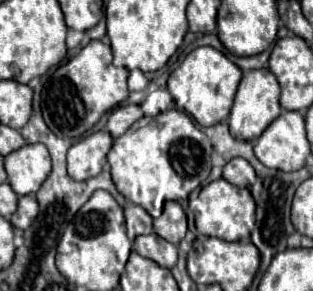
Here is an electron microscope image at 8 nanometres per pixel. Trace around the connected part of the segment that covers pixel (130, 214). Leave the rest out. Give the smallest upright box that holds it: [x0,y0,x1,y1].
[125,204,153,240]

